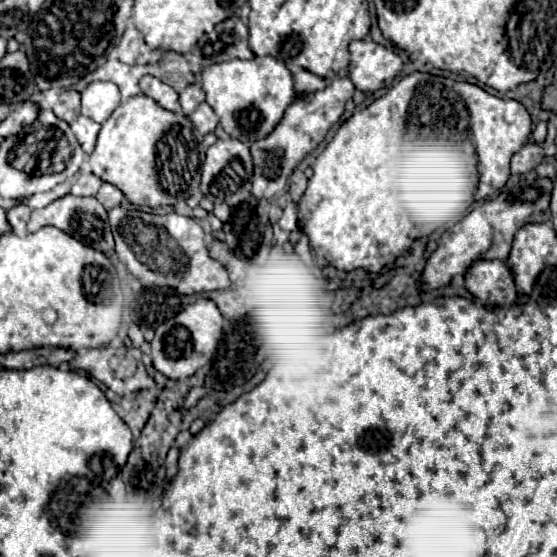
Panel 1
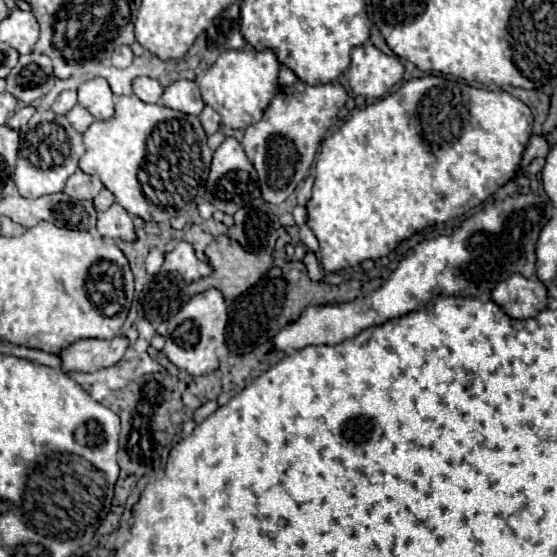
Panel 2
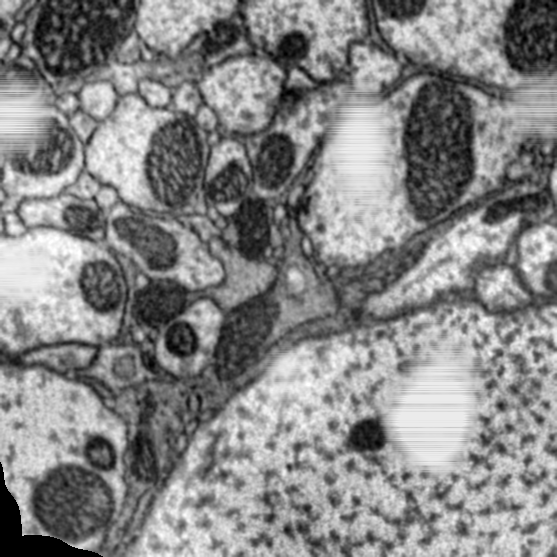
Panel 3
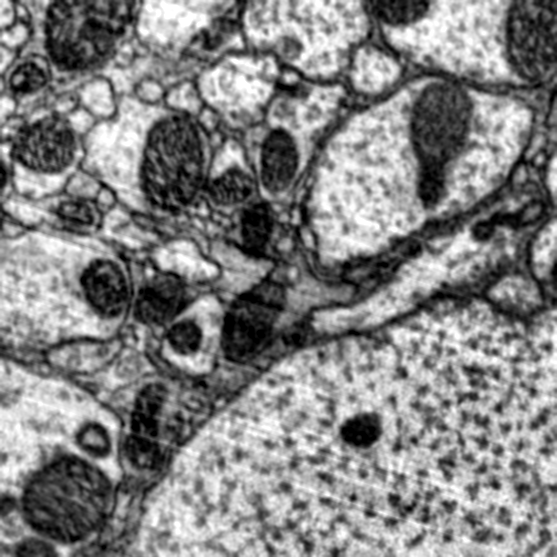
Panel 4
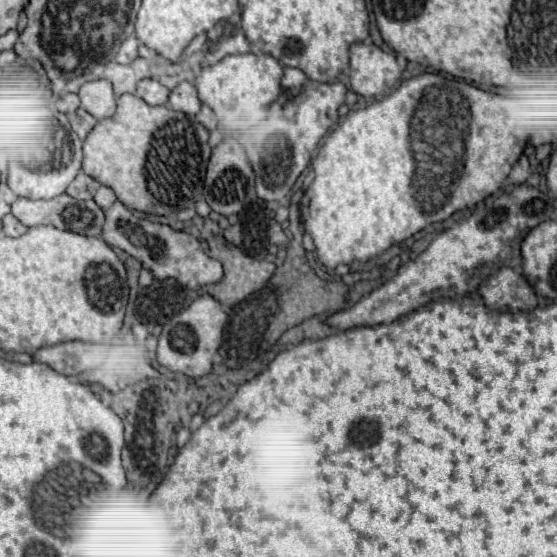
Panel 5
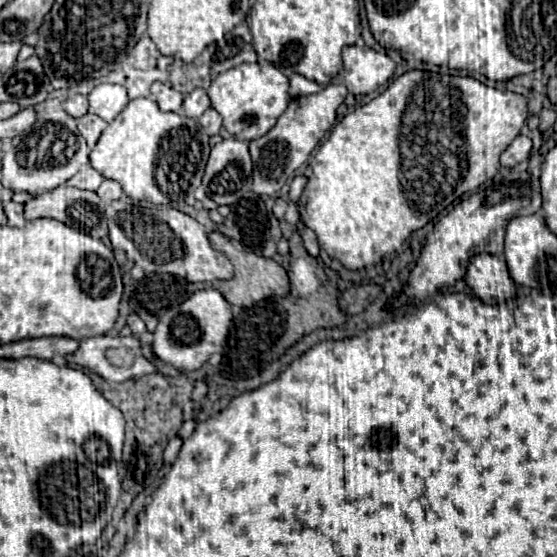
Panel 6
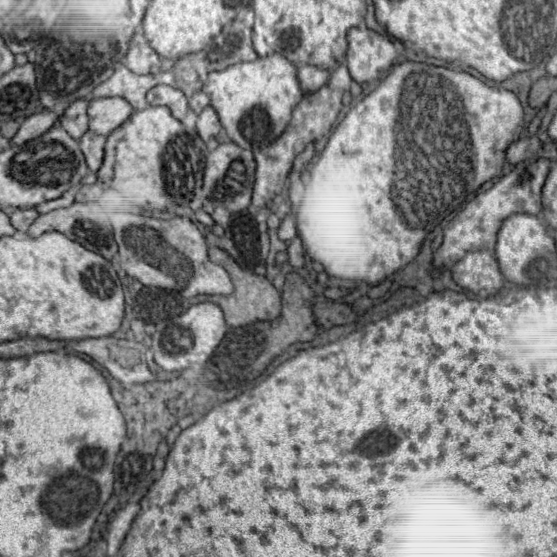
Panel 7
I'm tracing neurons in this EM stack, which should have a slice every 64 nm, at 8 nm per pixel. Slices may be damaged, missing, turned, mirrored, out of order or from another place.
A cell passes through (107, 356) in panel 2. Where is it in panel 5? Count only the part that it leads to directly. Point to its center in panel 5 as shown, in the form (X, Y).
(71, 358)

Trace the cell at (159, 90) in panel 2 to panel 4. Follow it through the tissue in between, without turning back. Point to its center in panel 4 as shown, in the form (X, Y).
(151, 91)

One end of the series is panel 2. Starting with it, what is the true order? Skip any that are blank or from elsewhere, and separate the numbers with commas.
2, 4, 5, 3, 6, 1, 7

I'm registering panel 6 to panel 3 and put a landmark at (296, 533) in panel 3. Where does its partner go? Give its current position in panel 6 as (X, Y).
(304, 531)

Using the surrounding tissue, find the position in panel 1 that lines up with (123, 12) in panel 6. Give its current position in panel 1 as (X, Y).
(110, 6)

